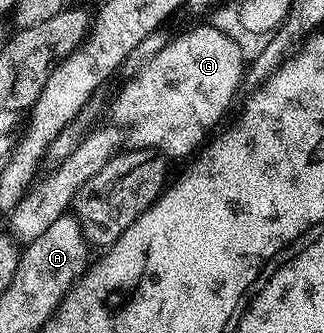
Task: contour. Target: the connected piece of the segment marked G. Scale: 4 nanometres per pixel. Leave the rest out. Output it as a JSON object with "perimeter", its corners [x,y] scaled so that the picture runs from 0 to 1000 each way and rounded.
{"perimeter":[[[599,84],[528,132],[500,132],[457,198],[383,252],[349,357],[367,375],[414,381],[410,429],[429,444],[478,447],[515,474],[596,471],[596,456],[627,441],[623,417],[648,384],[682,366],[750,252],[753,171],[741,138],[676,84]]]}

